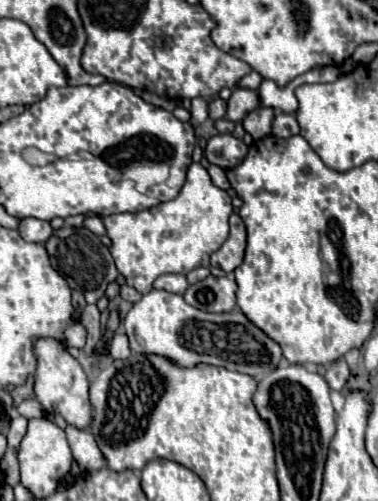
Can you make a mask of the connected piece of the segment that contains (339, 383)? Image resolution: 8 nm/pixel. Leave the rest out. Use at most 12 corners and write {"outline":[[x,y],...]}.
{"outline":[[345,358],[329,364],[325,380],[333,390],[343,390],[349,378]]}

